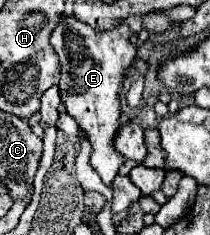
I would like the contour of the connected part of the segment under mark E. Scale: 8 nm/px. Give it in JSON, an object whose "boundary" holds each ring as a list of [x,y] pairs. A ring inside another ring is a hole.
{"boundary":[[[59,16],[57,28],[51,34],[51,46],[59,54],[61,62],[61,100],[67,106],[67,112],[77,120],[77,124],[87,132],[93,146],[91,166],[99,172],[101,180],[111,186],[113,176],[117,176],[119,166],[125,162],[113,150],[113,136],[119,130],[119,90],[123,86],[123,74],[131,66],[135,52],[148,39],[149,32],[142,29],[136,45],[129,42],[131,30],[127,24],[115,28],[113,32],[97,32],[89,24],[81,24],[77,16]]]}

